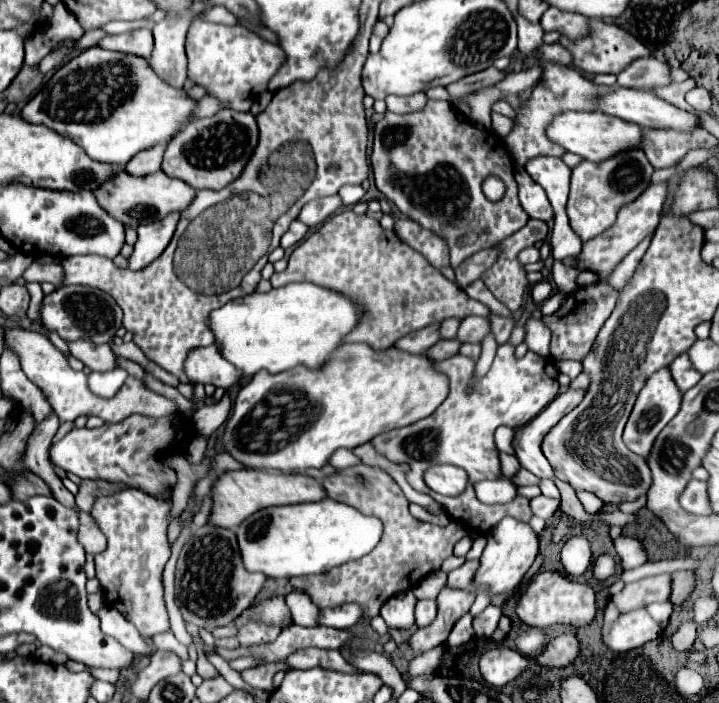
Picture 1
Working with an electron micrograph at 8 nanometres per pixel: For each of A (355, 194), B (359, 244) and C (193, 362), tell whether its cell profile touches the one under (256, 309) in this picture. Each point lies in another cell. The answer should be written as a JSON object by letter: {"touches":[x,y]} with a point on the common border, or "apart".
{"A":"apart","B":{"touches":[332,290]},"C":{"touches":[229,362]}}

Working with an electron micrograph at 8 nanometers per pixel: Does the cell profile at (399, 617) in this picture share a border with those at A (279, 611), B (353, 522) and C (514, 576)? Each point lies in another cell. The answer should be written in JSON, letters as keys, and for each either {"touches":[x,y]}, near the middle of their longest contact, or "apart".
{"A":"apart","B":"apart","C":"apart"}

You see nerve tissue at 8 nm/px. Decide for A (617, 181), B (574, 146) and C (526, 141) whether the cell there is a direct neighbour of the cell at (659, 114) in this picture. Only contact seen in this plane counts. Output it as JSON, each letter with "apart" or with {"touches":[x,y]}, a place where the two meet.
{"A":"apart","B":{"touches":[621,118]},"C":{"touches":[602,95]}}

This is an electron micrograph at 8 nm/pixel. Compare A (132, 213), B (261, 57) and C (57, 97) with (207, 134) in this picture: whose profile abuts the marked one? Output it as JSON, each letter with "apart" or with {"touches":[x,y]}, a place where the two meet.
{"A":{"touches":[178,179]},"B":{"touches":[236,111]},"C":{"touches":[177,132]}}

